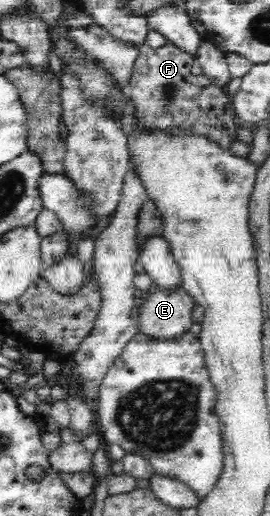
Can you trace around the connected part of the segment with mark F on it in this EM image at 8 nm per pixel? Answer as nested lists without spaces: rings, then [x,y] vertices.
[[[169,42],[157,49],[141,45],[141,54],[130,75],[133,121],[145,128],[205,136],[231,153],[232,143],[238,140],[232,100],[226,90],[214,87],[207,77],[191,74],[193,61],[191,55]]]

